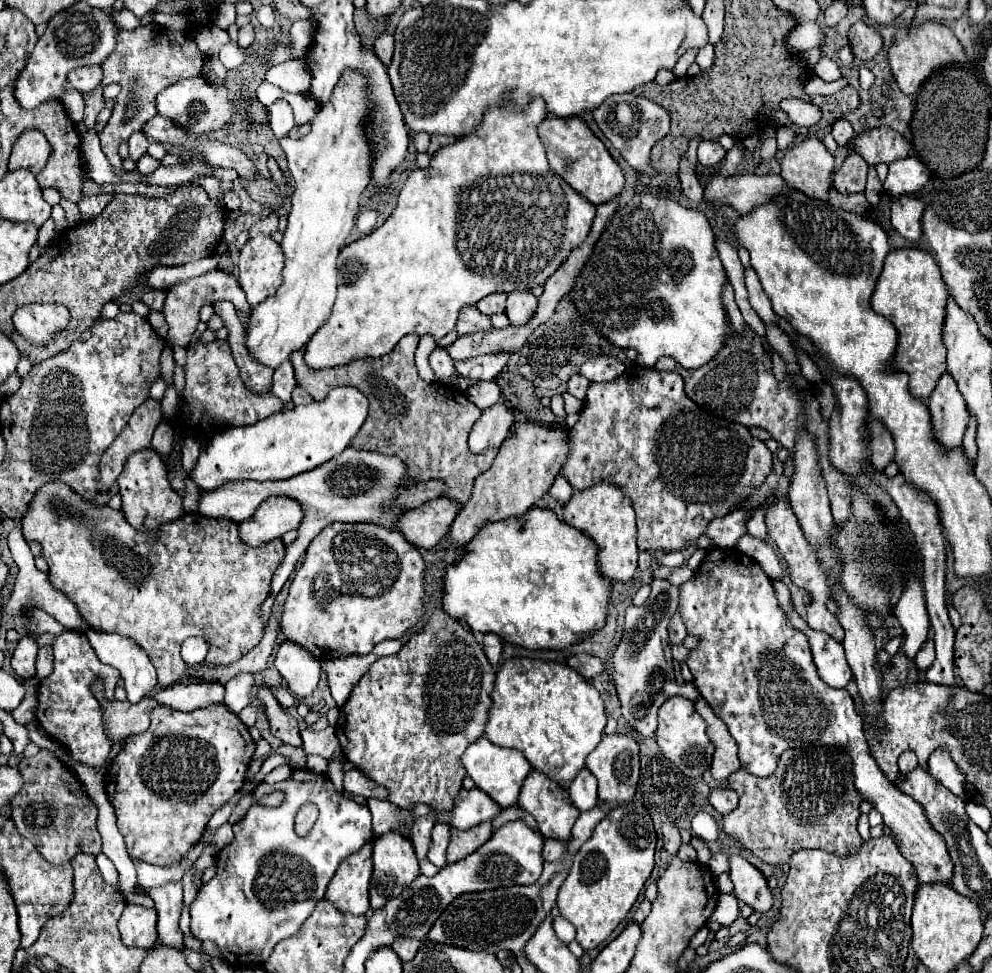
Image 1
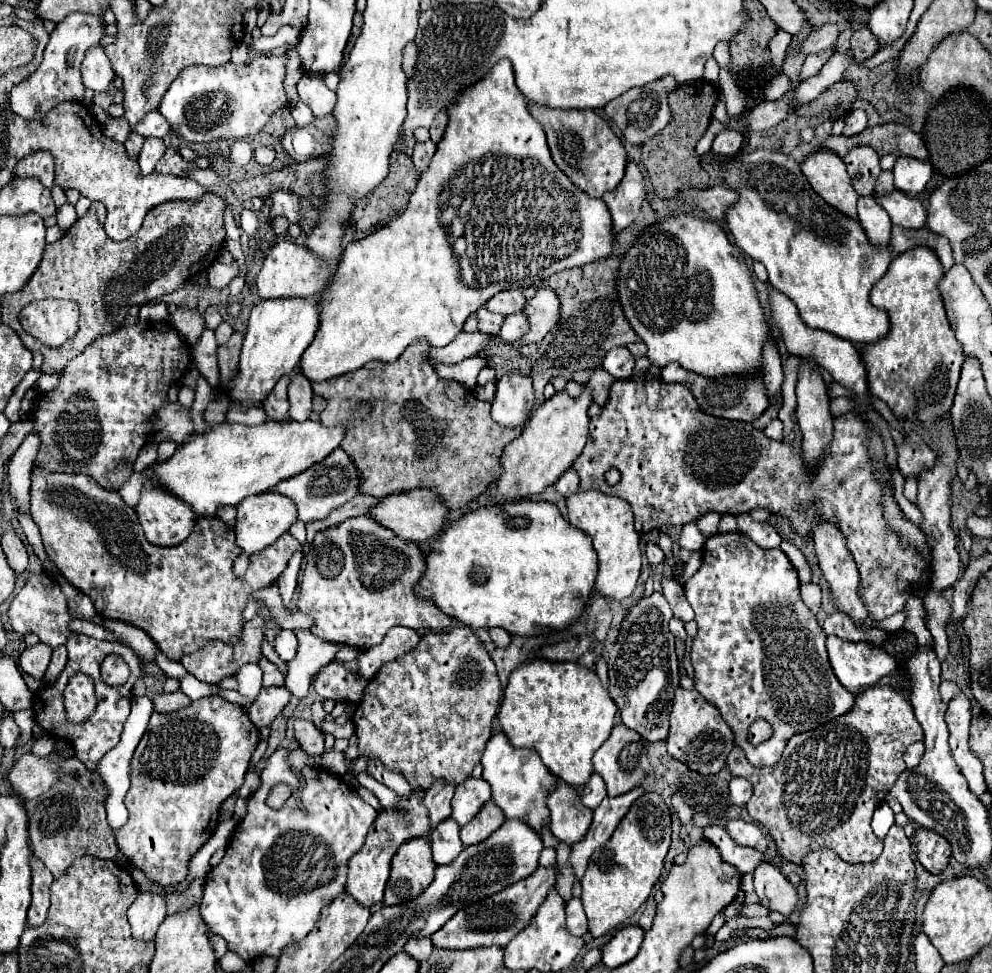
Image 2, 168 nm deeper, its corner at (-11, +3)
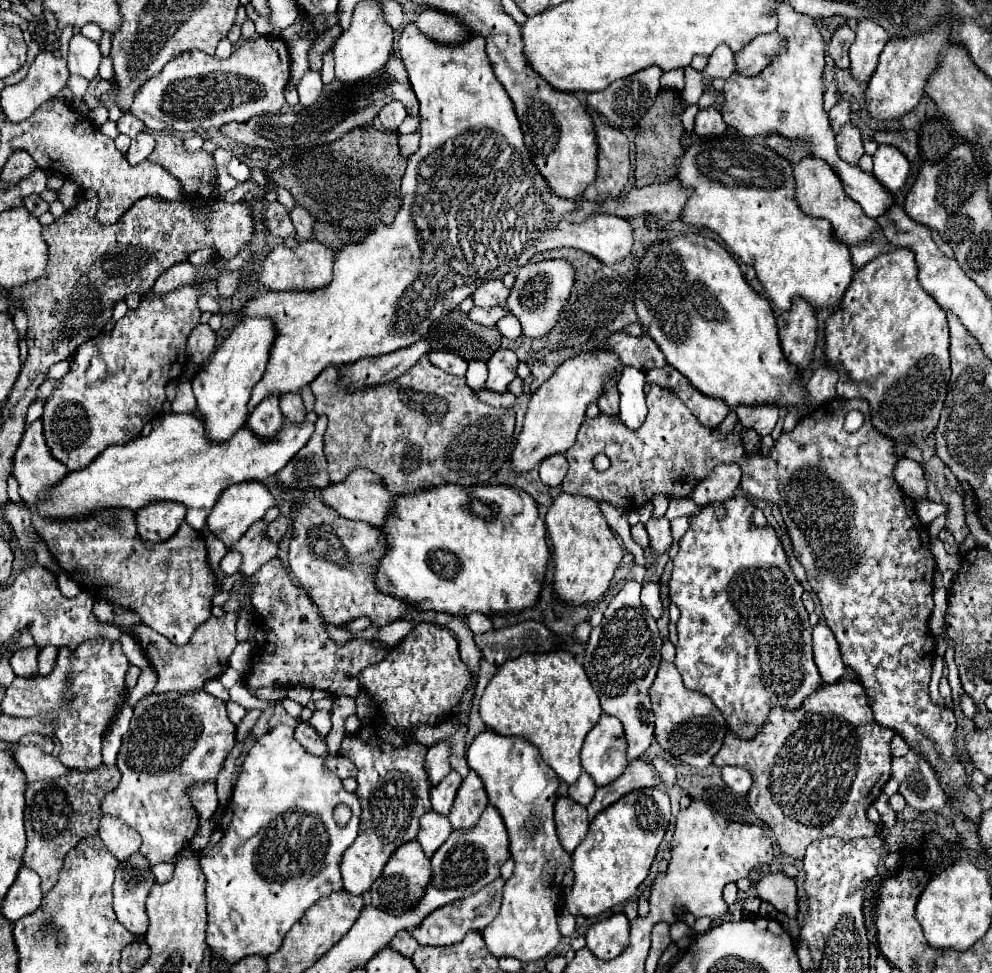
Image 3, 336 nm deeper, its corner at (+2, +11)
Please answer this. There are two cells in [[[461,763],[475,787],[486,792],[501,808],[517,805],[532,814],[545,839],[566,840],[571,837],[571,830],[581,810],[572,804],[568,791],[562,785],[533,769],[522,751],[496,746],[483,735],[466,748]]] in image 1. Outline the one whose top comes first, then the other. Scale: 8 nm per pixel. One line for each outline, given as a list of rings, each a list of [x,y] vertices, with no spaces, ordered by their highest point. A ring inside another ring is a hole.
[[[485,735],[466,748],[461,763],[466,769],[466,774],[474,781],[475,787],[486,792],[501,808],[517,805],[524,780],[530,770],[533,770],[522,751],[496,746]]]
[[[536,769],[530,770],[526,776],[518,795],[517,806],[534,816],[538,822],[538,830],[545,839],[569,839],[574,823],[581,813],[581,810],[572,804],[568,791],[562,785],[550,780],[550,777]]]

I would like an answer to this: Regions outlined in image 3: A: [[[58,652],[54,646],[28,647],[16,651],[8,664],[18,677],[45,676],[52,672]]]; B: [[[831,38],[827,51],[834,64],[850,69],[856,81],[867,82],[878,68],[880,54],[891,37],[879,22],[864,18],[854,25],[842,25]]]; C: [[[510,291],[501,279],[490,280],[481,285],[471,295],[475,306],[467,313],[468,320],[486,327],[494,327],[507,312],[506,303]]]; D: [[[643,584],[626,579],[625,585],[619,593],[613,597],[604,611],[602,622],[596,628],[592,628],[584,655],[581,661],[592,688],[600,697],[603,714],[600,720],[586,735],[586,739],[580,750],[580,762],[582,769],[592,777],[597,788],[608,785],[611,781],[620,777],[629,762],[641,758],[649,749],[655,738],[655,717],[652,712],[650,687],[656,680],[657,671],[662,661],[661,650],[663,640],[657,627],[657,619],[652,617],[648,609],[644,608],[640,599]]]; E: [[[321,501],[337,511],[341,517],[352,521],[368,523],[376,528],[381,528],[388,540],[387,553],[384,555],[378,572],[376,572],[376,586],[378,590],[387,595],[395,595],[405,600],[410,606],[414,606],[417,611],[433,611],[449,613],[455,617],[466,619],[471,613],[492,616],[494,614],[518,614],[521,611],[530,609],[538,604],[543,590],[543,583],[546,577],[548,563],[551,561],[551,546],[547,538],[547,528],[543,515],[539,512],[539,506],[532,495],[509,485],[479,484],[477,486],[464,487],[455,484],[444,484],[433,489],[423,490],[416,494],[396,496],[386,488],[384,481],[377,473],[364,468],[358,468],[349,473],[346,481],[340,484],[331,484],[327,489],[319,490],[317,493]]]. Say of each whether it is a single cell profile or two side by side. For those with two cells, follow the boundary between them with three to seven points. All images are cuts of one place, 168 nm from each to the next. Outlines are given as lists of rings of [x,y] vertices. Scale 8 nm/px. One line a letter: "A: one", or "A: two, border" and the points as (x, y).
A: two, border (40, 648), (36, 655), (36, 666), (39, 675)
B: two, border (854, 25), (854, 39), (848, 49), (850, 68)
C: two, border (475, 306), (489, 307), (499, 305), (505, 307)
D: two, border (603, 714), (613, 715), (620, 722), (627, 743), (626, 757), (629, 761)
E: two, border (397, 496), (393, 509), (380, 527)

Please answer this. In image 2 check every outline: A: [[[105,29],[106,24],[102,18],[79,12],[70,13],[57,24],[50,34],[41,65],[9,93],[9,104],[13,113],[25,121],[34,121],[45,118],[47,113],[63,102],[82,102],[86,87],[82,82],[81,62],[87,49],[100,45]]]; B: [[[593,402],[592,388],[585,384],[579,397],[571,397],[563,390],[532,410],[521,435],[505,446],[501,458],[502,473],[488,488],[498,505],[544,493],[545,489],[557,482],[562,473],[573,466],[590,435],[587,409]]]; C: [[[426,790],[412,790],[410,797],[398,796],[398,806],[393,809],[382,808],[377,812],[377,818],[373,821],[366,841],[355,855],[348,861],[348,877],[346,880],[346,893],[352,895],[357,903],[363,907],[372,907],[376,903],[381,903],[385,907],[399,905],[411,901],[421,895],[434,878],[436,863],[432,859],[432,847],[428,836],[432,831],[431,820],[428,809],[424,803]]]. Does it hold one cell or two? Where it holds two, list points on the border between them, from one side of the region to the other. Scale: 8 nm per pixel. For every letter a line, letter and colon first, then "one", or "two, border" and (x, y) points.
A: one
B: one
C: two, border (427, 838), (412, 838), (398, 848), (391, 859), (389, 876), (383, 890), (382, 901)

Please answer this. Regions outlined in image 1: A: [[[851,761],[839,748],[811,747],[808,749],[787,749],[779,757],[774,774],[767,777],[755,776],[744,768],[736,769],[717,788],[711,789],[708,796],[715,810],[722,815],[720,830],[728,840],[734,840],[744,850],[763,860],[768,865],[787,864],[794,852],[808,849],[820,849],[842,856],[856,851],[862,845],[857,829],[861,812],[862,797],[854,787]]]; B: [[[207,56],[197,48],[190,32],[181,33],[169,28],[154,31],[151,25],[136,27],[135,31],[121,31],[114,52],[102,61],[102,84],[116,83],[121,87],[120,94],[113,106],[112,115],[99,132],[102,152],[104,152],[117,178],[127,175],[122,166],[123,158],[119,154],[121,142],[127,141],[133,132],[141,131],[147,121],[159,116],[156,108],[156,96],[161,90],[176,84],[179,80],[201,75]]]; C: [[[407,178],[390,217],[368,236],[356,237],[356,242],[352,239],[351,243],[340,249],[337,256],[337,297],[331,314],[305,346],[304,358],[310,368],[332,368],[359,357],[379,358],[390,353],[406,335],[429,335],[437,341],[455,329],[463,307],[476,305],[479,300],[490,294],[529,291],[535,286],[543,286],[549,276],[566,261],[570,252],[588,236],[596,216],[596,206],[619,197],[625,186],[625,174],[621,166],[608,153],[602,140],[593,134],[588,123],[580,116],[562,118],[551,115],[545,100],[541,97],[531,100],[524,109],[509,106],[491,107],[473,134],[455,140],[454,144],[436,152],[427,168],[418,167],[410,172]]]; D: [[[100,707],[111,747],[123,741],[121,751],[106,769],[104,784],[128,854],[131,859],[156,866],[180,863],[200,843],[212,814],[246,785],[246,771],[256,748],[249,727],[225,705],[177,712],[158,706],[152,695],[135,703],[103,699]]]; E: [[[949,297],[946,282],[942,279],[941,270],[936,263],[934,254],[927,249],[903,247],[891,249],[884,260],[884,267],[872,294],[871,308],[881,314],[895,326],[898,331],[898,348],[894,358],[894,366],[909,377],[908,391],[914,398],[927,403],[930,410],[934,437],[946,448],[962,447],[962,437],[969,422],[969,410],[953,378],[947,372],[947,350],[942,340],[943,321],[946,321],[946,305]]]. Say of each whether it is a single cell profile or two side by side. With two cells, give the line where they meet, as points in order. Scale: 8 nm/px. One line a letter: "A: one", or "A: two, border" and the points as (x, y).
A: two, border (724, 783), (737, 793), (738, 802), (733, 808), (722, 815)
B: one
C: two, border (550, 114), (536, 129), (546, 152), (546, 162), (575, 191), (583, 195), (595, 206)
D: two, border (156, 704), (149, 714), (150, 723), (147, 728), (141, 733), (128, 735), (122, 740)
E: two, border (946, 370), (938, 378), (926, 401)

